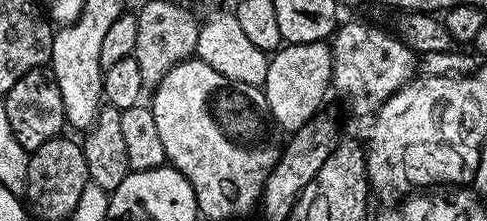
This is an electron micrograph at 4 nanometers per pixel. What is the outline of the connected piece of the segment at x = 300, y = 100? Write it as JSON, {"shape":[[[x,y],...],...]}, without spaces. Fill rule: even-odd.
{"shape":[[[324,41],[285,45],[269,57],[267,79],[263,86],[265,101],[269,105],[269,115],[274,126],[286,129],[292,135],[296,129],[318,116],[321,104],[325,101],[325,92],[331,89],[333,72],[331,71],[332,48]]]}

